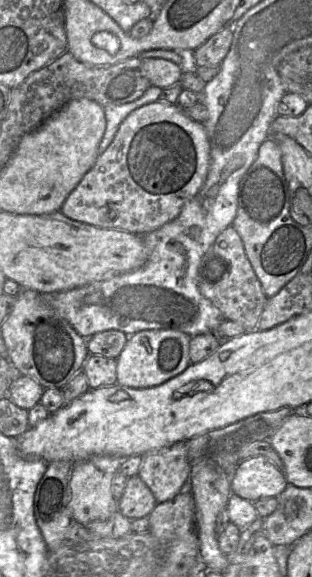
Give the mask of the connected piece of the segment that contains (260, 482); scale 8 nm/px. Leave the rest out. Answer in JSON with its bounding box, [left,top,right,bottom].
[231,457,288,503]

